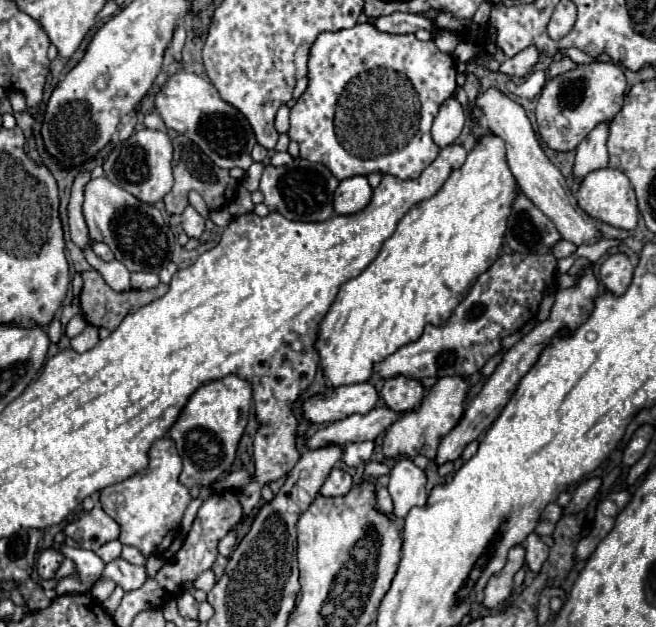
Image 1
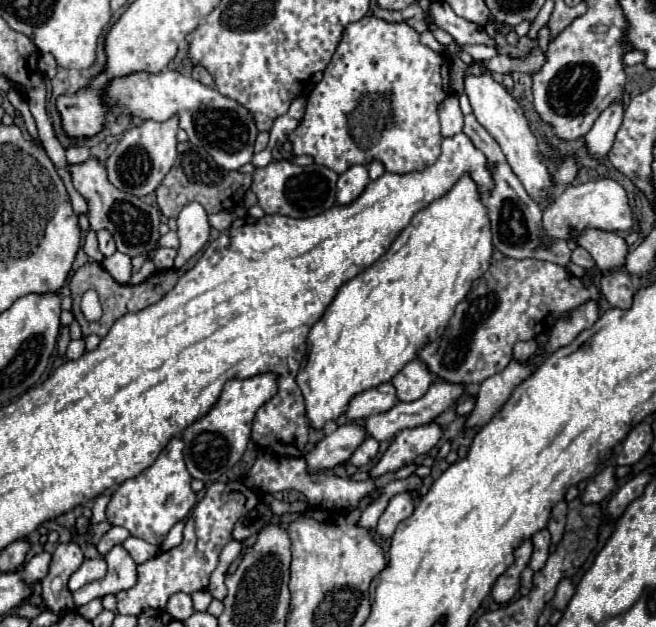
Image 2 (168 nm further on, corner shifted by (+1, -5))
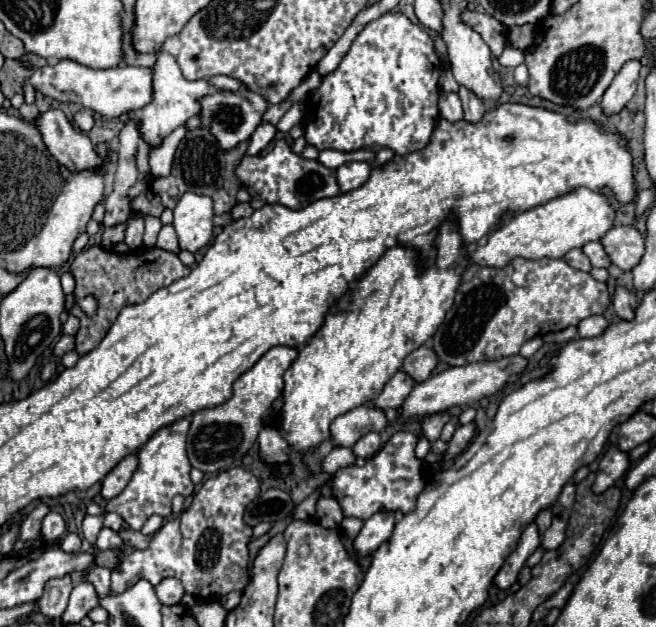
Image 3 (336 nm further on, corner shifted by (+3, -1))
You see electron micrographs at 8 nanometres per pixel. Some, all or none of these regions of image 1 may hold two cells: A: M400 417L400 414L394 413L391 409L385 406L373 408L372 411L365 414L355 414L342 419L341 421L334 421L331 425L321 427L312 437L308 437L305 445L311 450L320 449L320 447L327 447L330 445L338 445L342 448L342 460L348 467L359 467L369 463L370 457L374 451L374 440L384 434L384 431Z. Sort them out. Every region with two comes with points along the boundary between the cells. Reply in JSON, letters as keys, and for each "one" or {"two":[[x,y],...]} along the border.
{"A":{"two":[[373,441],[369,439],[349,442],[342,448]]}}

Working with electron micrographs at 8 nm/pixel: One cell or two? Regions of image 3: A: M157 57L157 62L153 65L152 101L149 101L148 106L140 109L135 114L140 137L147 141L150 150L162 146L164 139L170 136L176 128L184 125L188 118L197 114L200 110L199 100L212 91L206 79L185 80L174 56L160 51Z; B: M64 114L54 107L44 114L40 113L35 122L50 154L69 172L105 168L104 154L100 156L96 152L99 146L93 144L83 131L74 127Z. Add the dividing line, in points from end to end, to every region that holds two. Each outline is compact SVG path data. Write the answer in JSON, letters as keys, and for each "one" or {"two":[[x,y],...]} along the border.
{"A":"one","B":"one"}

